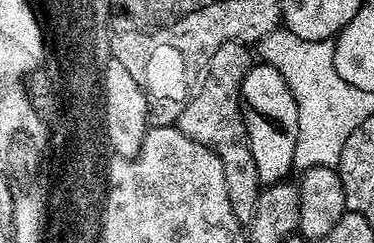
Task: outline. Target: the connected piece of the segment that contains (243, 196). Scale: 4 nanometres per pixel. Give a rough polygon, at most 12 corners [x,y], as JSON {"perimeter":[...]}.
{"perimeter":[[249,45],[216,48],[176,114],[224,164],[236,220],[256,216],[256,160],[242,122]]}

